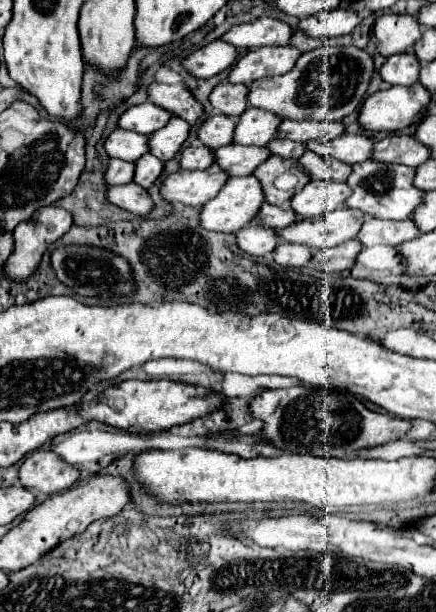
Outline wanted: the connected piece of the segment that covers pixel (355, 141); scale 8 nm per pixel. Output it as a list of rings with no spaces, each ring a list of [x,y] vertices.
[[[341,134],[339,138],[331,140],[309,140],[307,150],[323,156],[323,158],[335,158],[345,164],[357,164],[369,160],[369,148],[373,148],[373,142],[367,136],[355,136],[355,134]]]

